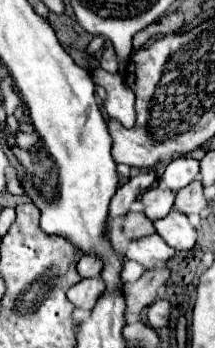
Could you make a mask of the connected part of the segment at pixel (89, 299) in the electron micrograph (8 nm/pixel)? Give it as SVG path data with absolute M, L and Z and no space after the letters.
M92 277L92 279L82 279L80 283L72 285L68 289L68 299L82 309L92 309L94 303L98 301L98 297L106 291L106 285L100 277Z

